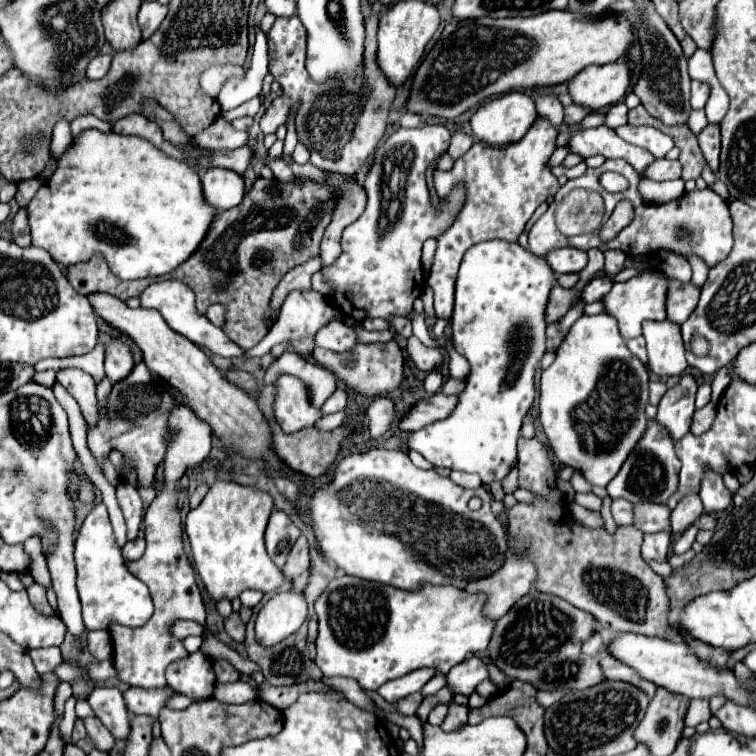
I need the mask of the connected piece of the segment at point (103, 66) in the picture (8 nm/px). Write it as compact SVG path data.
M99 53L87 65L87 79L101 79L109 71L109 65L111 65L111 55Z

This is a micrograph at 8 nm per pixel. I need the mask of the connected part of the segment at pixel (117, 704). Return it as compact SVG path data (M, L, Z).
M93 687L87 697L95 717L109 729L115 739L127 739L131 733L129 713L123 701L123 693L115 687Z

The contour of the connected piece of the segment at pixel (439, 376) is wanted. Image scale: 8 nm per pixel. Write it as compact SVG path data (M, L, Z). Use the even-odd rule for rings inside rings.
M433 370L427 373L424 380L424 389L430 395L433 395L440 391L443 385L444 376L440 370Z

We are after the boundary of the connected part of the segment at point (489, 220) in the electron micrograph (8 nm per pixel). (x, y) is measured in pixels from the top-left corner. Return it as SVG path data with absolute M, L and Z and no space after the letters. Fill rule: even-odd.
M543 115L535 119L531 129L517 143L491 147L475 143L463 157L459 157L451 171L435 171L435 189L439 199L447 199L457 185L465 187L465 201L451 227L437 237L437 251L429 271L429 287L435 291L437 317L449 319L453 309L453 291L459 263L465 251L481 241L505 239L517 241L535 209L557 193L559 183L547 167L549 155L555 151L557 131Z

